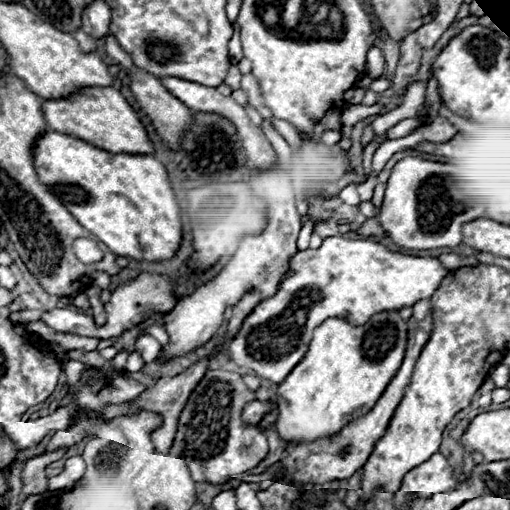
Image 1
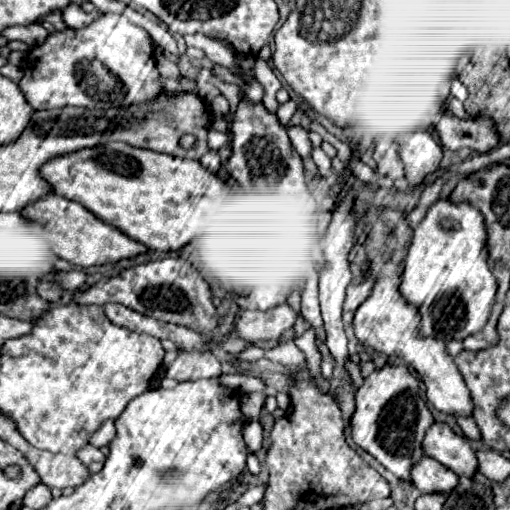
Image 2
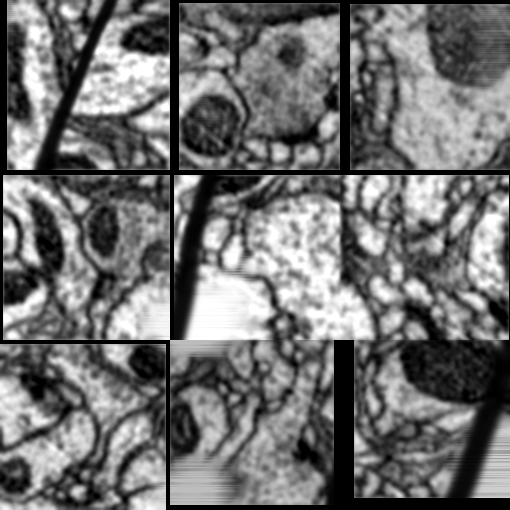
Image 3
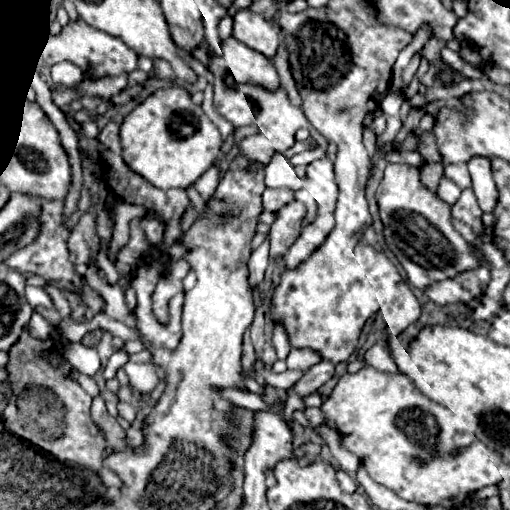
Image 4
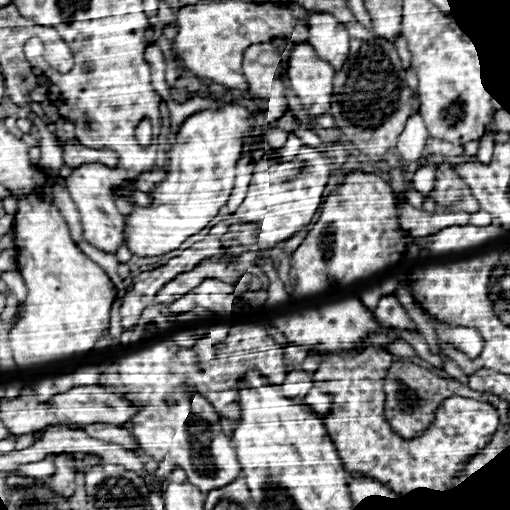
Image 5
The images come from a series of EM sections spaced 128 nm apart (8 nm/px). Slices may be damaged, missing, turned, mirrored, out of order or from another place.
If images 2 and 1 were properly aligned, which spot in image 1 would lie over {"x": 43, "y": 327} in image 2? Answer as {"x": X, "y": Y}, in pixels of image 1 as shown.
{"x": 122, "y": 15}

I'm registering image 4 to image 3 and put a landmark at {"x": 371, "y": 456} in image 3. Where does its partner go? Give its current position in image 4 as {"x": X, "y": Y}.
{"x": 279, "y": 414}

